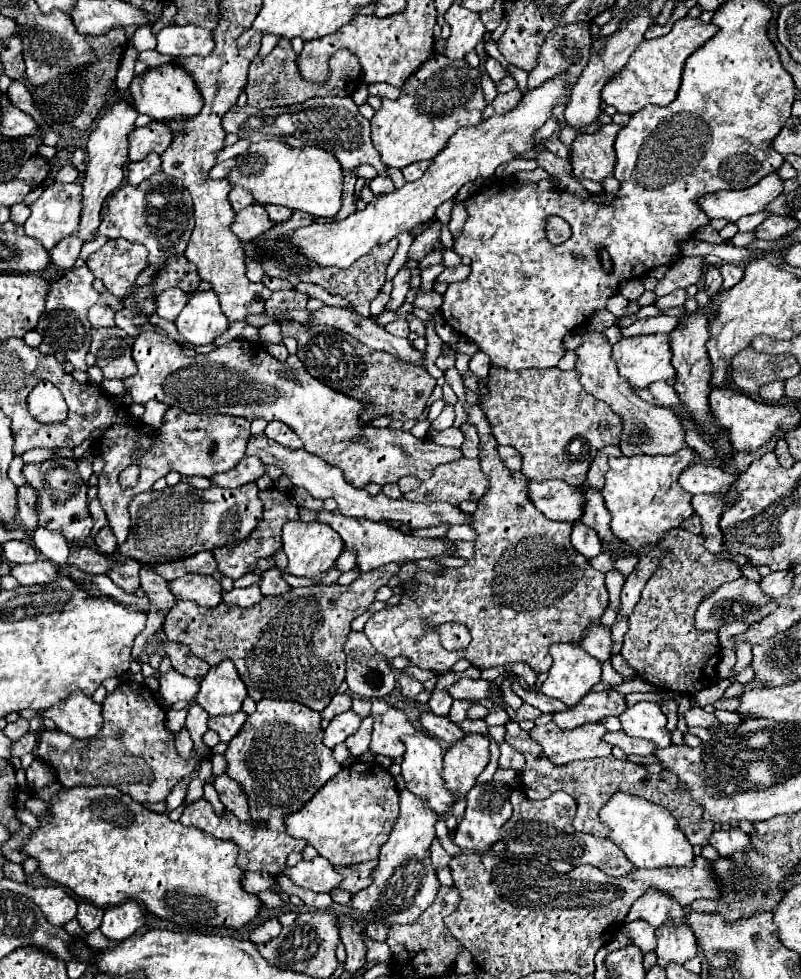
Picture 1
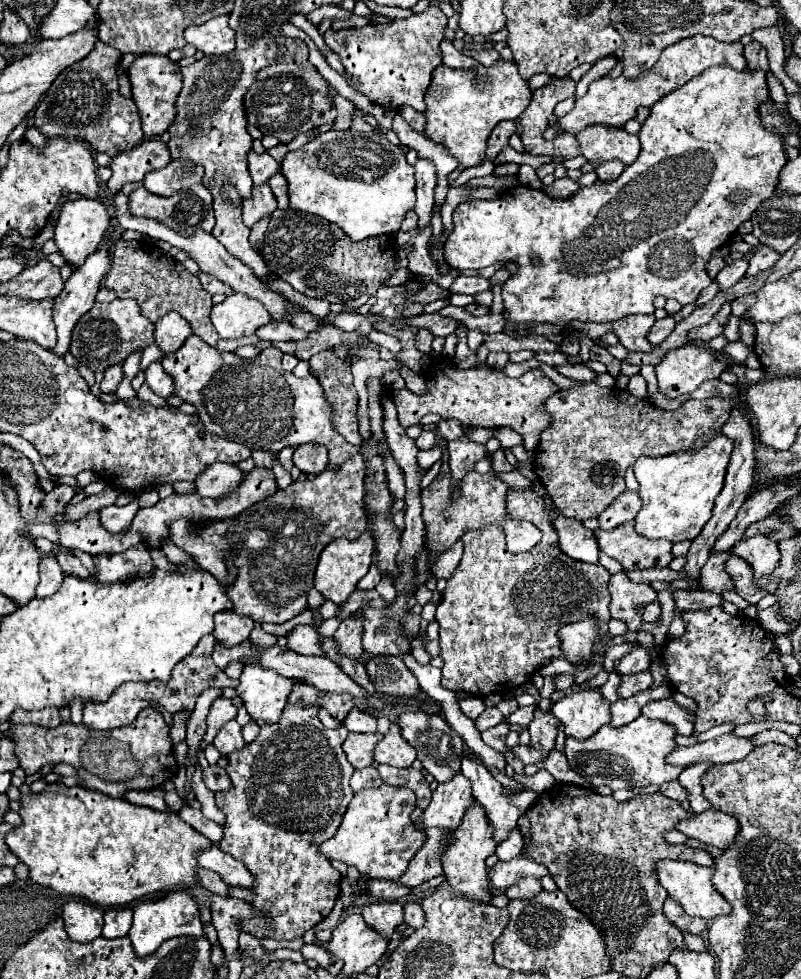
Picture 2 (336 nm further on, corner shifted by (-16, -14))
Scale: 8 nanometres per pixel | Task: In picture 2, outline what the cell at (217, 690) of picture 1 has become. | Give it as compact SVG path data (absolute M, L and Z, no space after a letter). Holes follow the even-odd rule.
M250 664L244 666L236 694L242 698L254 722L276 722L286 706L286 698L292 690L292 680L284 678L272 670Z

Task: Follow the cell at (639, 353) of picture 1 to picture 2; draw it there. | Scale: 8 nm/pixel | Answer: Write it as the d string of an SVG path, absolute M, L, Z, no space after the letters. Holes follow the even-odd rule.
M682 346L664 354L656 364L658 390L666 398L678 398L694 392L702 382L718 378L726 370L708 350L696 346Z

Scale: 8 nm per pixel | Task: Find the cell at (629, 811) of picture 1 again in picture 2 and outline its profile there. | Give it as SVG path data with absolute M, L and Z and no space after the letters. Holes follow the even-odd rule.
M666 858L666 860L658 860L656 862L656 872L658 872L658 882L668 892L668 896L678 900L682 904L682 908L690 916L712 920L712 918L716 918L720 914L728 914L730 912L730 904L724 900L724 896L720 896L720 892L712 884L714 868L698 866L694 862L680 862L680 860L668 860Z

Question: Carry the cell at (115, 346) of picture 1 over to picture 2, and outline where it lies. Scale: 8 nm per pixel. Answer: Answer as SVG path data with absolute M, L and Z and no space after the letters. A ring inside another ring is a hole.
M152 362L146 370L144 370L144 376L146 376L146 384L150 386L150 390L162 398L168 398L172 396L172 378L162 370L160 362Z

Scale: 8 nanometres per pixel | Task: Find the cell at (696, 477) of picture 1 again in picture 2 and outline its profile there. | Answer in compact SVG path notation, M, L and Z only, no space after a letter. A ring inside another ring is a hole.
M762 532L754 534L752 538L744 538L740 542L734 544L732 552L740 558L744 558L748 564L752 564L754 570L754 582L758 582L762 576L766 576L770 580L768 584L768 592L774 594L776 592L776 578L772 578L772 568L776 568L778 560L780 560L780 552L778 552L778 544L774 544L774 540L766 538Z

